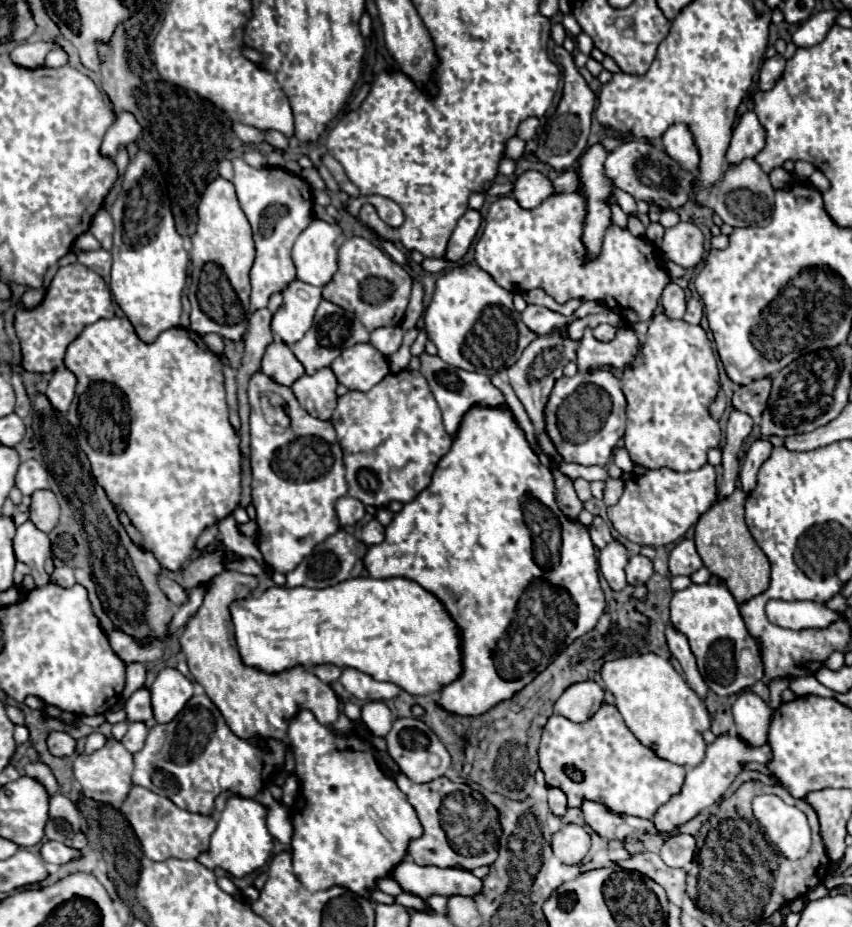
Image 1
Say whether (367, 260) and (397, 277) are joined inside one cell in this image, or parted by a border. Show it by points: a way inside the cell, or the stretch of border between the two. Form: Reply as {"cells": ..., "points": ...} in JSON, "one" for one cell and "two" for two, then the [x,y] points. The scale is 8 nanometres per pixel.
{"cells":"one","points":[[380,273]]}

